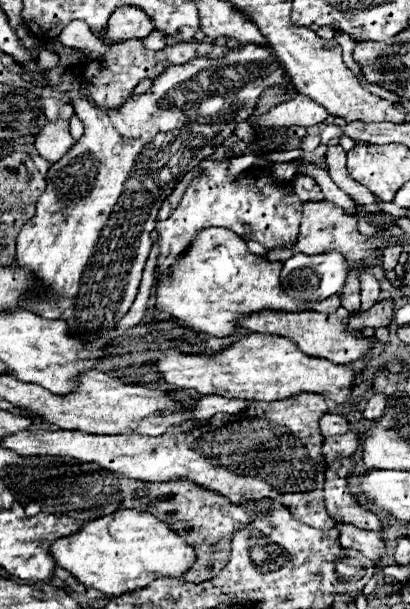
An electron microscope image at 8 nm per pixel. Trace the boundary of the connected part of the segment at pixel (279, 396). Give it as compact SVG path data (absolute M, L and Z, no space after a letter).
M246 334L230 348L216 354L178 354L168 350L168 358L158 362L162 378L180 390L192 390L200 396L218 394L224 398L242 400L286 400L302 392L316 392L336 404L344 404L356 384L356 370L352 366L336 366L324 358L314 358L298 350L298 346L282 336Z

